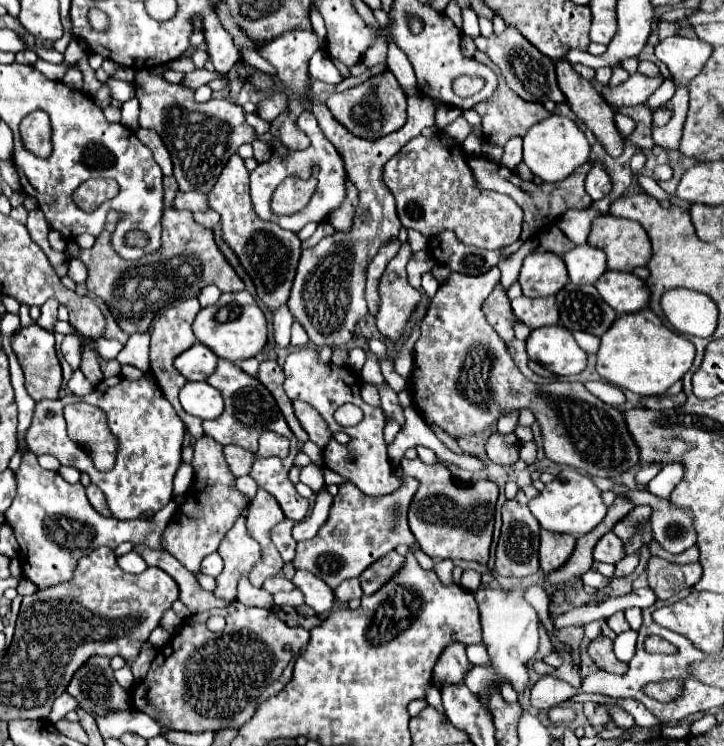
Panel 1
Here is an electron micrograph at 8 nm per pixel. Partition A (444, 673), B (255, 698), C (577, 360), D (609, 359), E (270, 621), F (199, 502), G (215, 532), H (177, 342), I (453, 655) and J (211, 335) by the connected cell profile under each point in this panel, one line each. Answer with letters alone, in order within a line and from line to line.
A I
B E
C
D
F G
H
J

